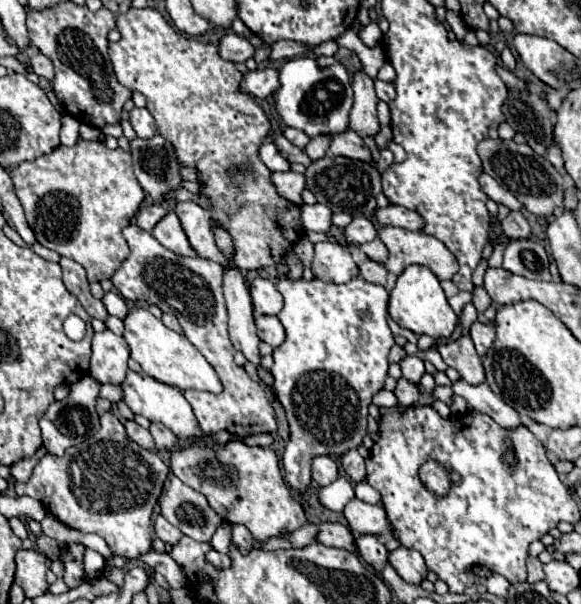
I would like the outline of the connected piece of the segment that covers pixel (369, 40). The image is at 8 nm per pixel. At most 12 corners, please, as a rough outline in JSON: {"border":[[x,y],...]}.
{"border":[[371,22],[360,30],[362,41],[374,47],[383,39],[377,22]]}

